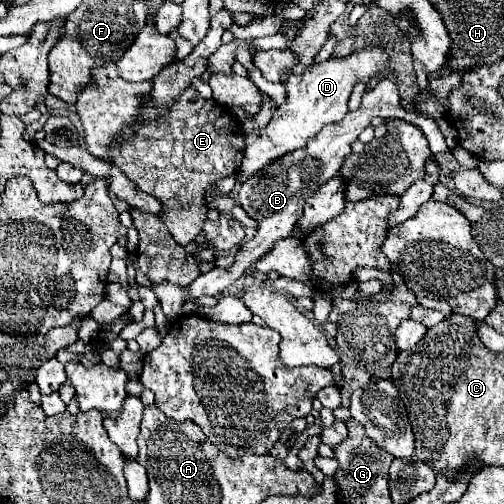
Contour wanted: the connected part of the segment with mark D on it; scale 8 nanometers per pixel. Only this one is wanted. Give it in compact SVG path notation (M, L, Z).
M382 44L370 46L366 50L354 52L348 58L334 60L322 64L312 64L304 74L296 76L290 74L286 82L286 102L276 108L272 120L260 128L246 134L246 148L244 148L244 160L242 166L236 172L238 182L246 182L250 176L260 172L264 166L272 164L274 160L282 158L284 154L290 154L298 148L304 148L310 138L314 138L326 124L336 122L344 118L346 114L346 102L356 82L370 82L372 78L380 76L384 72L388 54L382 50Z

